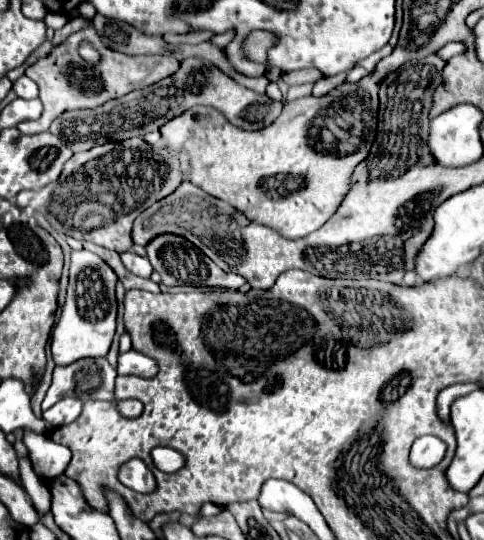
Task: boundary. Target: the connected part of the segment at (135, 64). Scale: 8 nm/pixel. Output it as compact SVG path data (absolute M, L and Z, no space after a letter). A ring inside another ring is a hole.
M89 24L87 28L71 34L63 44L53 48L53 52L39 60L37 64L27 68L27 76L39 86L39 98L45 106L43 116L39 120L19 122L17 128L25 134L39 134L49 128L49 124L63 112L75 110L75 108L93 108L99 106L111 98L125 96L131 90L139 90L145 86L151 86L155 82L173 75L179 69L179 62L171 54L155 54L155 56L127 56L115 50L109 50L99 40L95 28ZM91 38L93 46L101 52L101 64L91 66L77 54L77 46L81 40Z

